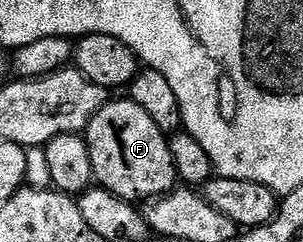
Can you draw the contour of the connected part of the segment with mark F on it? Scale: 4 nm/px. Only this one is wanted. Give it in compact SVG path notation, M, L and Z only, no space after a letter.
M123 96L120 102L108 100L88 124L85 137L89 148L89 160L93 160L95 182L102 189L113 192L118 198L132 204L139 204L142 198L154 200L176 189L179 173L173 164L173 152L168 135L163 134L161 128L157 128L152 118L142 108L137 108L137 104L132 102L130 97Z

